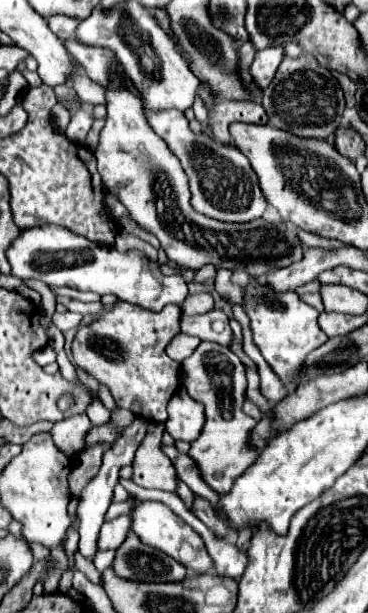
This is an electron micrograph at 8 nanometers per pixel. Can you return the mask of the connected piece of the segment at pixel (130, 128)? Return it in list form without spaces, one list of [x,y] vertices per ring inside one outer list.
[[[113,75],[113,89],[107,89],[105,97],[107,97],[107,123],[101,131],[99,145],[95,149],[97,171],[101,175],[105,189],[119,197],[119,201],[127,207],[131,219],[139,227],[143,227],[145,231],[149,231],[151,235],[155,235],[159,239],[169,261],[185,265],[185,267],[193,269],[195,273],[203,265],[211,263],[217,269],[245,271],[253,277],[261,277],[271,269],[289,267],[291,263],[297,263],[303,259],[303,243],[297,237],[295,225],[281,223],[281,221],[269,223],[265,219],[255,219],[255,221],[247,221],[247,223],[223,223],[223,221],[215,221],[211,217],[197,213],[191,207],[191,191],[187,185],[185,171],[181,169],[181,163],[177,161],[177,157],[173,157],[173,153],[169,153],[169,147],[165,145],[165,141],[161,141],[149,129],[149,125],[145,125],[145,113],[143,113],[141,101],[137,97],[133,97],[131,93],[125,93],[125,89],[121,89],[121,77],[117,77],[117,75]]]

